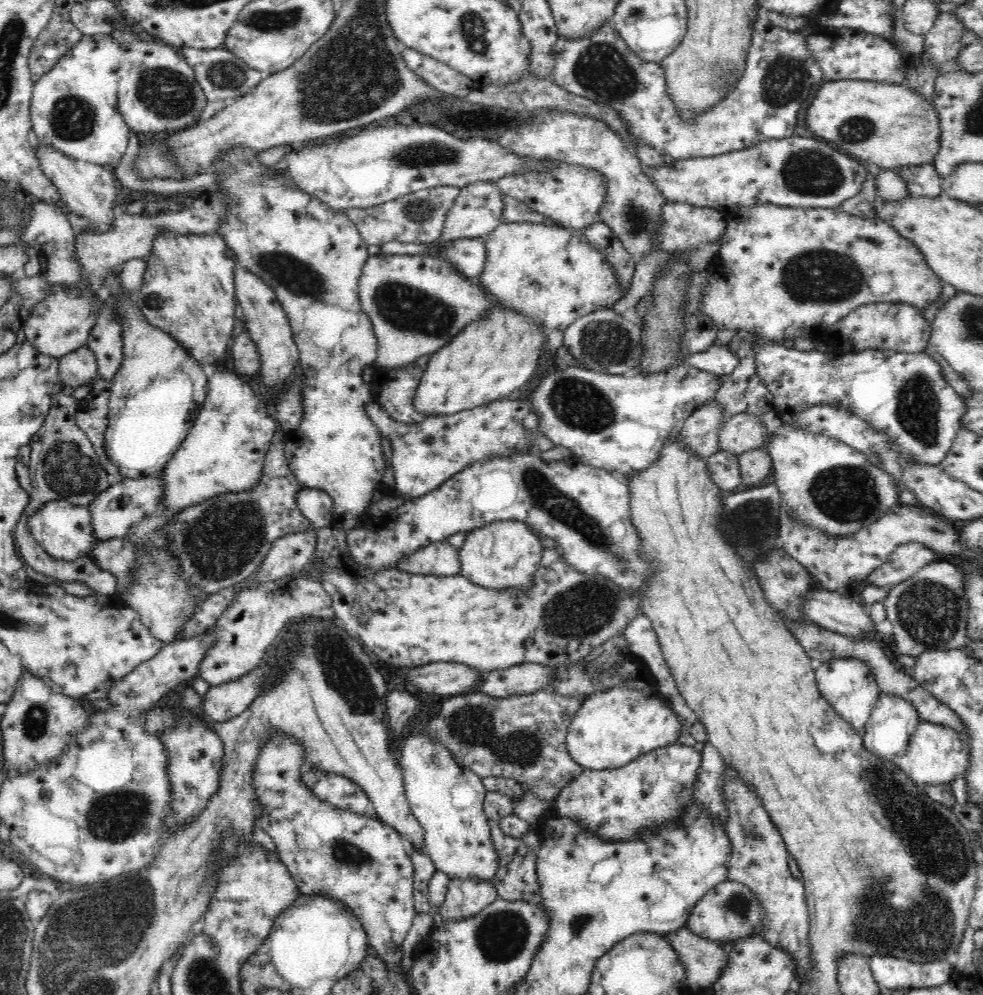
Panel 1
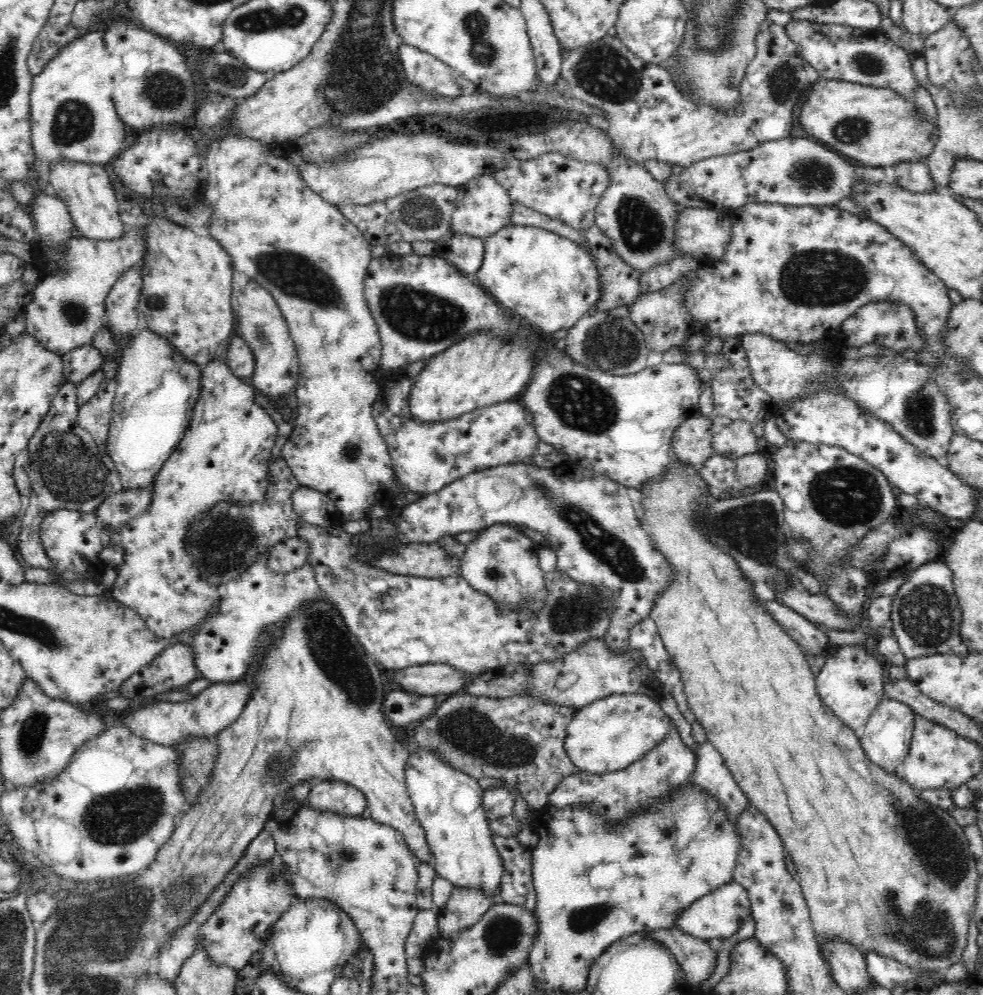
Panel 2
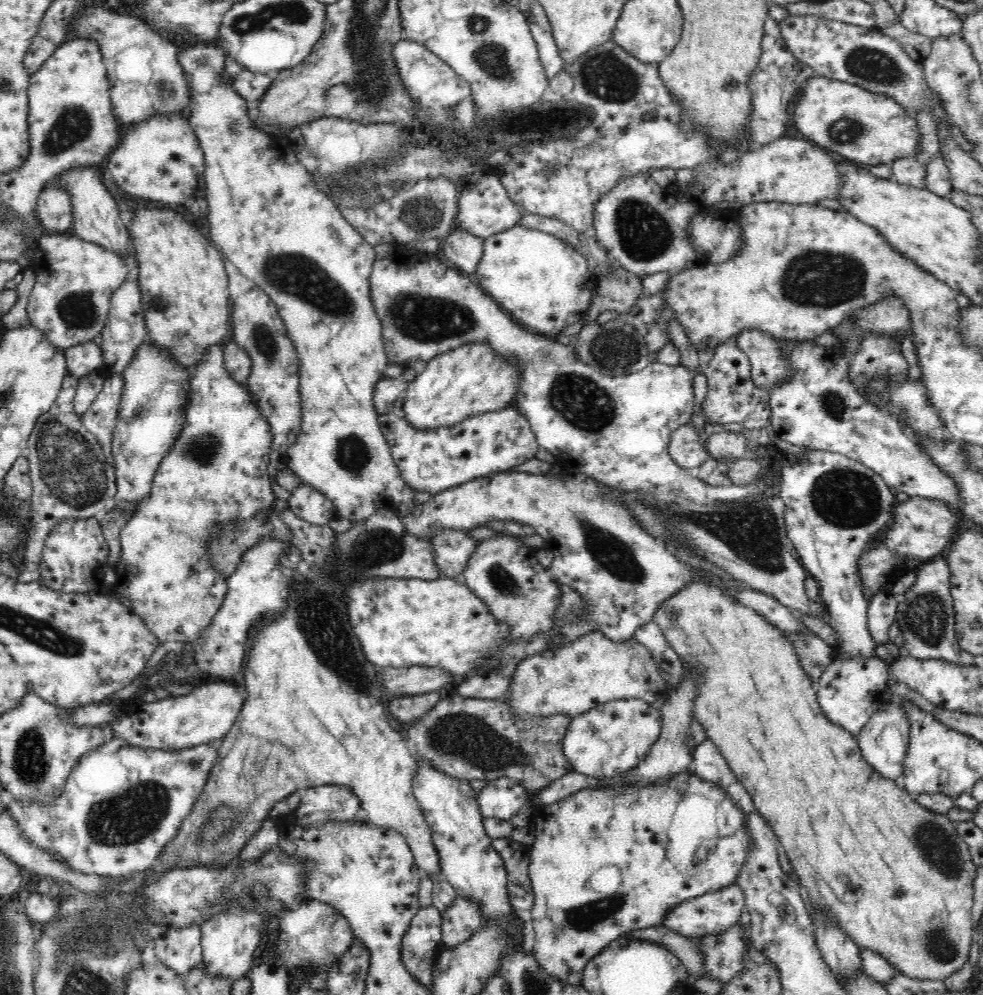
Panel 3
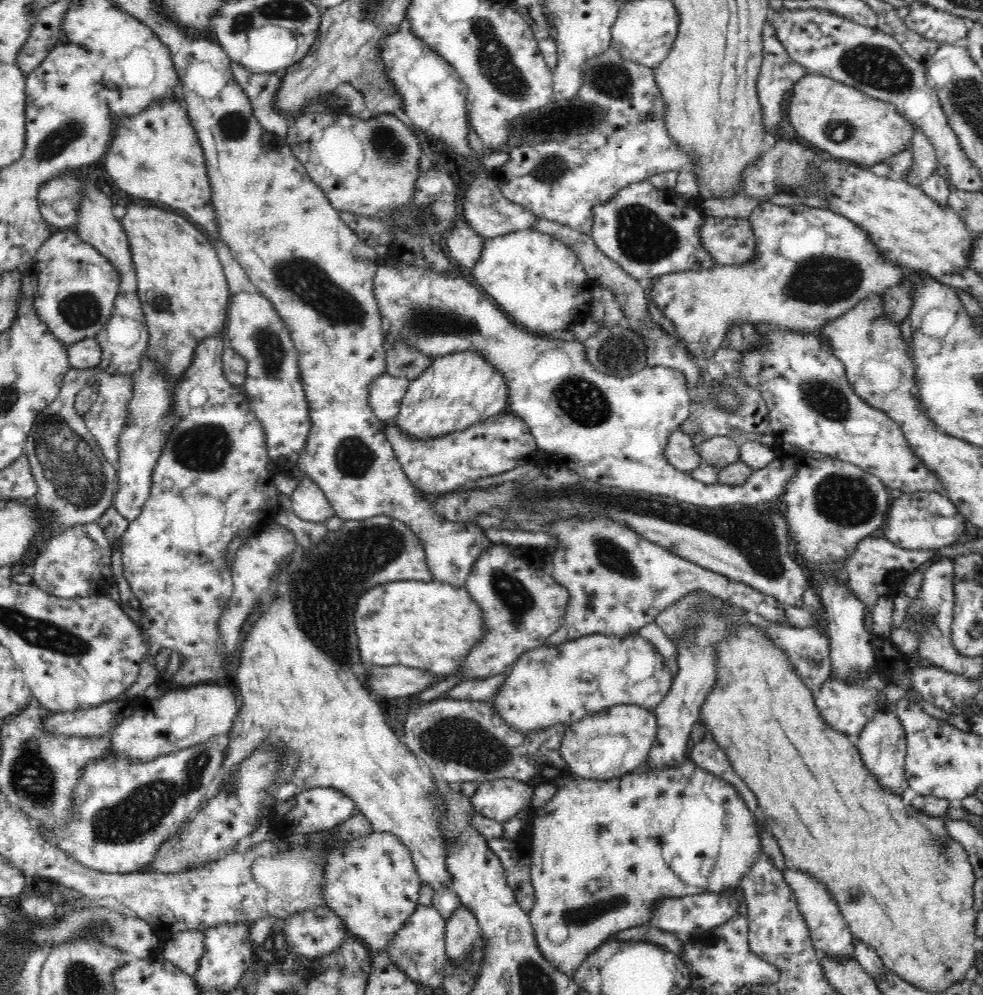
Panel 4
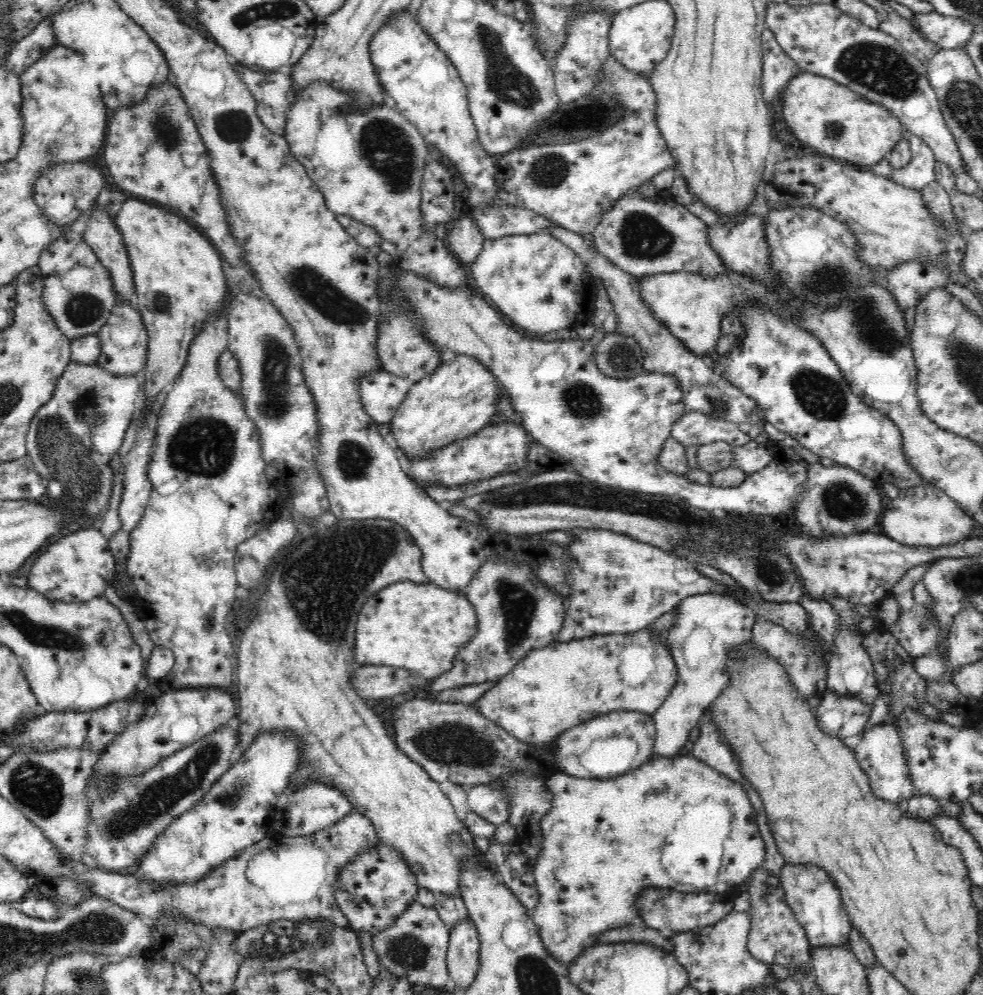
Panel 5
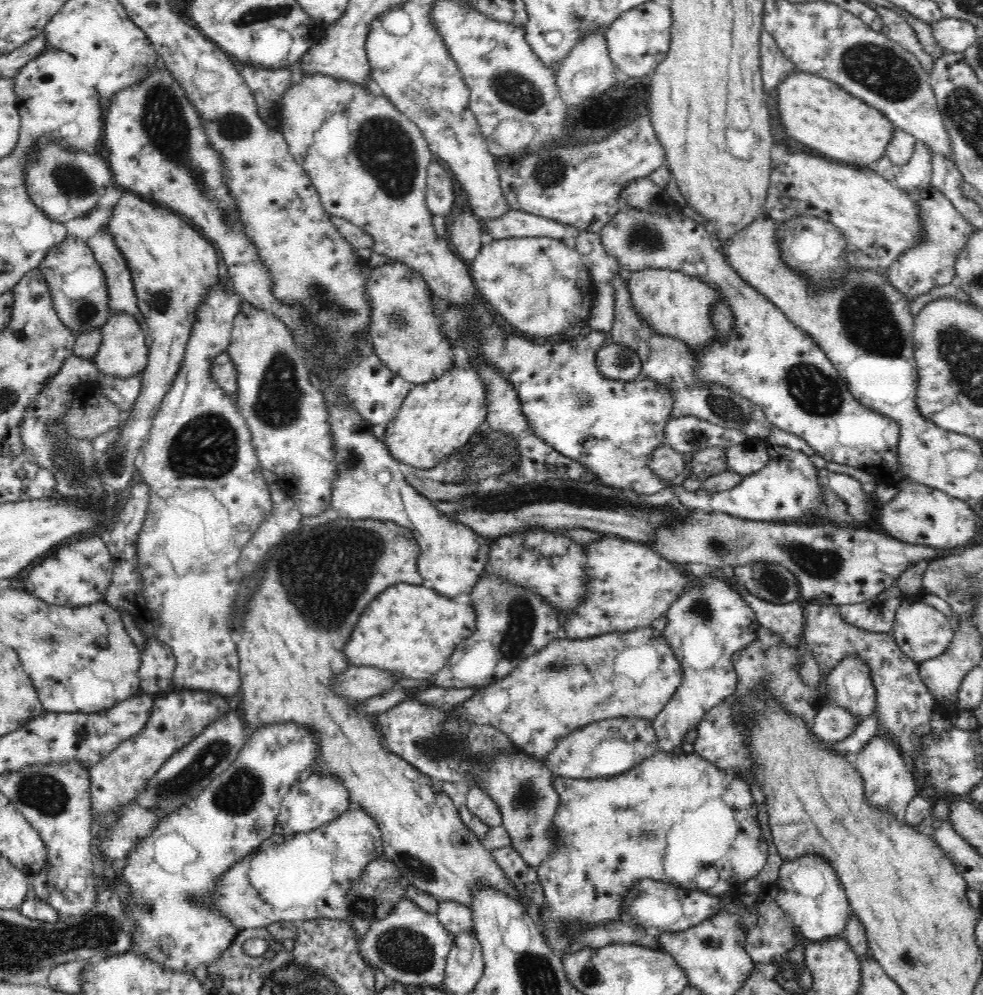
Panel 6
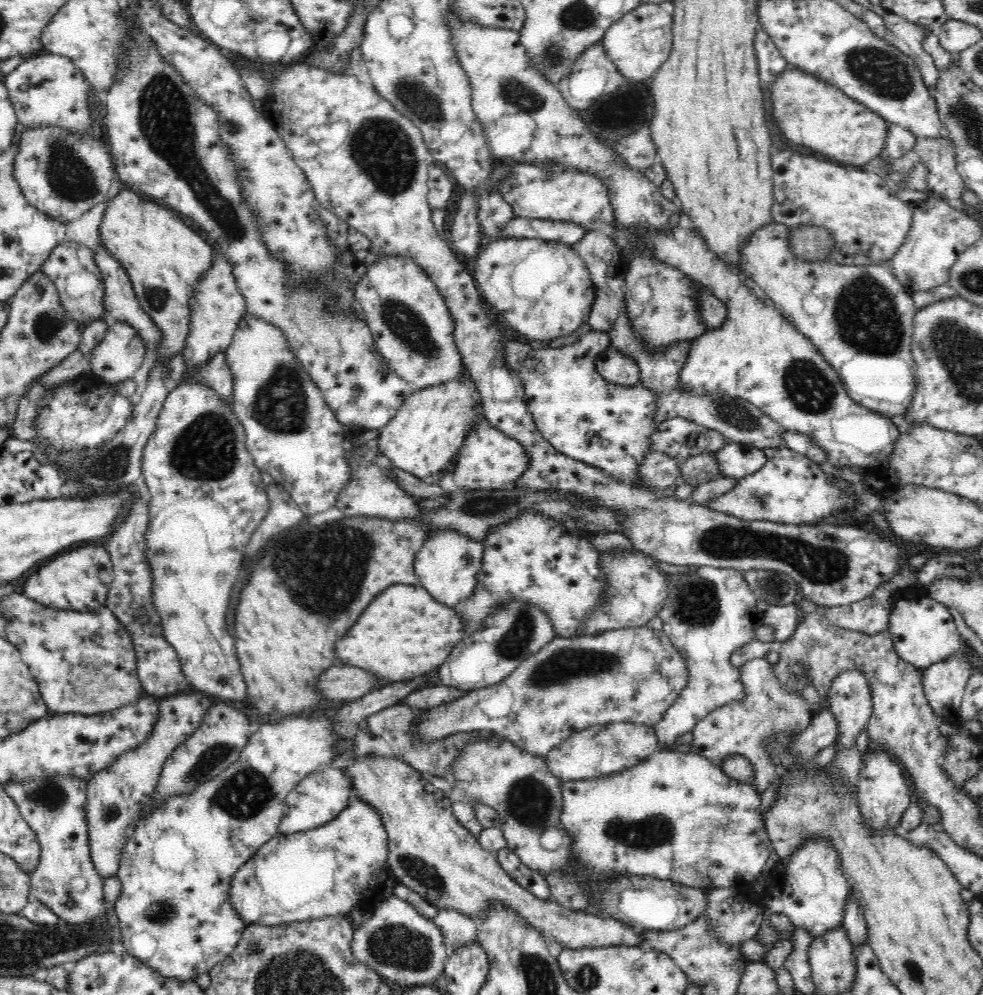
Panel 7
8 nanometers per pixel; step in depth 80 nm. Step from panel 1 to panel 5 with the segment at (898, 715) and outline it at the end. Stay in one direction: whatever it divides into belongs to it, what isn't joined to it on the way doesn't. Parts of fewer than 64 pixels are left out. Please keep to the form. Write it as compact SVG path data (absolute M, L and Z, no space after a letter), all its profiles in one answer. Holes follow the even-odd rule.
M886 719L882 723L867 729L855 748L856 760L869 778L871 791L878 798L894 804L908 800L913 796L912 790L914 790L907 761L904 759L905 748L899 732L898 725Z

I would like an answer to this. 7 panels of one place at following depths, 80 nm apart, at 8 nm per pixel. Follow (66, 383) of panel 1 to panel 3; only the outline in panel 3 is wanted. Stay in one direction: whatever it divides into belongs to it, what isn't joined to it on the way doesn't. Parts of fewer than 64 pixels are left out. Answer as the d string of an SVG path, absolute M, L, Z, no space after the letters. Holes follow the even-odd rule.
M93 340L67 348L64 355L68 373L80 378L96 371L103 361L101 346Z

